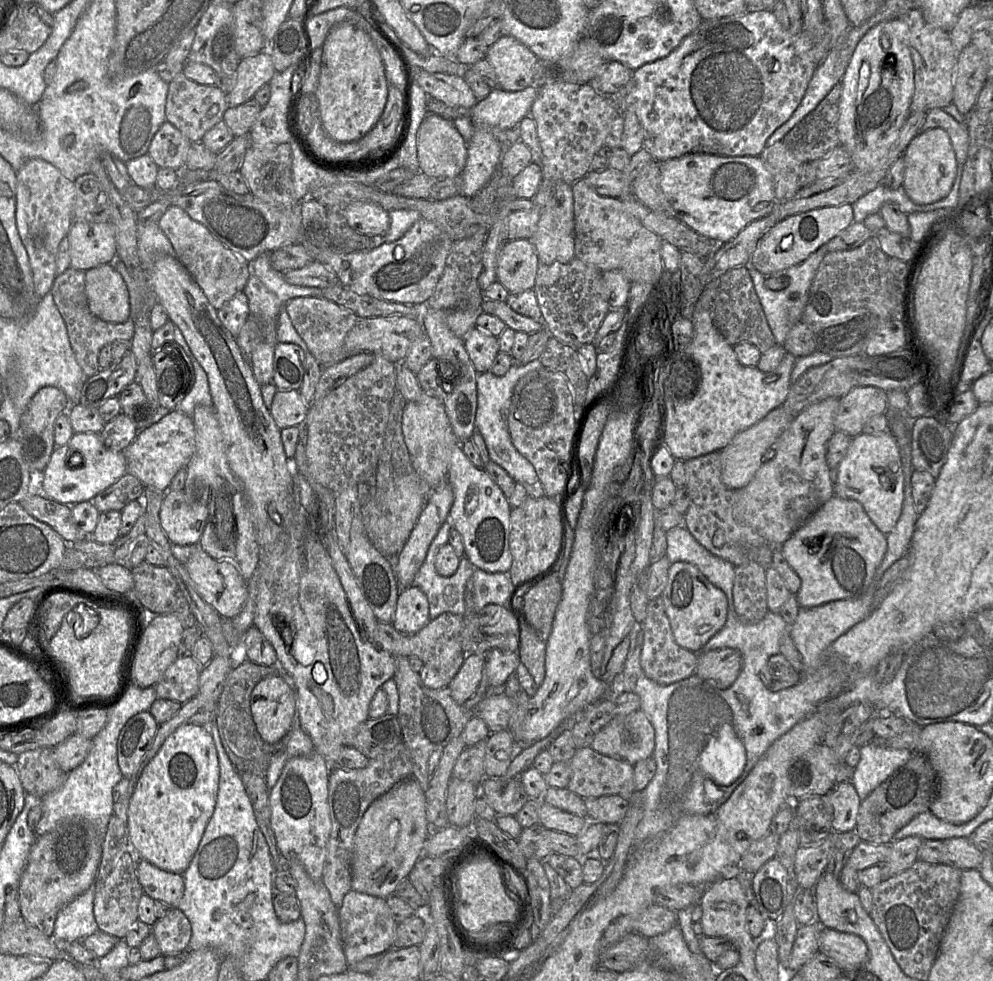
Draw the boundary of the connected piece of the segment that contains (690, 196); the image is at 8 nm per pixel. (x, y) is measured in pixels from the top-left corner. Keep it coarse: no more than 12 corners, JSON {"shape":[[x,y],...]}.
{"shape":[[758,156],[660,163],[675,217],[724,243],[777,205]]}

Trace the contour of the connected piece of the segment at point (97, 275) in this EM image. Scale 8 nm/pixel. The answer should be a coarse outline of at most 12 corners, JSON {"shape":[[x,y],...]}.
{"shape":[[113,264],[85,271],[90,311],[131,317],[127,285]]}

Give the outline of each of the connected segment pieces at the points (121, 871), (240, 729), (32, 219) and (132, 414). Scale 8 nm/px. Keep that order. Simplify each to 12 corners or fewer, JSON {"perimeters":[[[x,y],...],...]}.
{"perimeters":[[[133,850],[95,883],[99,930],[125,938],[143,893]],[[232,648],[232,671],[217,702],[216,724],[237,772],[265,776],[284,750],[257,731],[250,696],[279,675],[280,664],[259,665]],[[30,159],[17,171],[16,226],[34,289],[51,292],[74,222],[75,181]],[[137,380],[118,397],[139,431],[169,412],[150,403]]]}

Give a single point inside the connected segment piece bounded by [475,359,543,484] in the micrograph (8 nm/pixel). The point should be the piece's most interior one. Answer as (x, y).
(494, 393)

